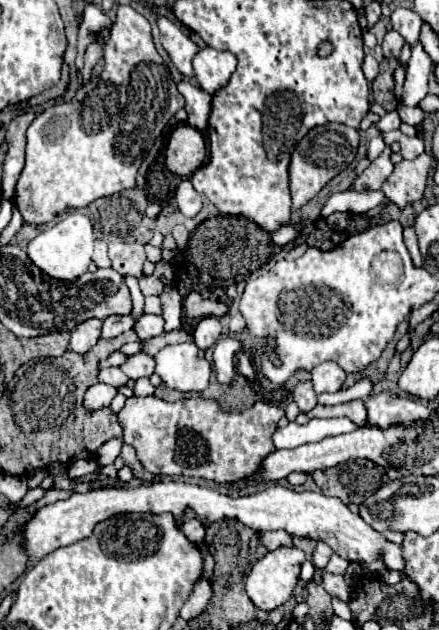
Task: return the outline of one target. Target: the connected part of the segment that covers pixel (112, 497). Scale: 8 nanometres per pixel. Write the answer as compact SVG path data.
M156 480L142 484L138 488L94 488L84 494L72 494L68 500L58 500L40 508L24 528L26 532L26 554L30 558L40 560L42 556L54 552L56 548L68 546L72 542L84 540L92 536L92 530L98 522L126 512L144 512L144 514L158 514L170 512L174 518L184 518L186 508L192 508L196 518L210 526L224 518L234 518L244 526L252 528L254 532L264 530L286 530L290 536L296 538L312 538L326 542L340 558L346 562L368 564L374 560L382 560L388 570L406 572L406 560L402 556L402 546L386 540L380 532L368 526L358 514L352 514L348 506L338 500L318 492L296 492L292 488L284 488L280 484L270 484L262 492L248 494L248 496L226 496L212 488L192 486L174 480Z

